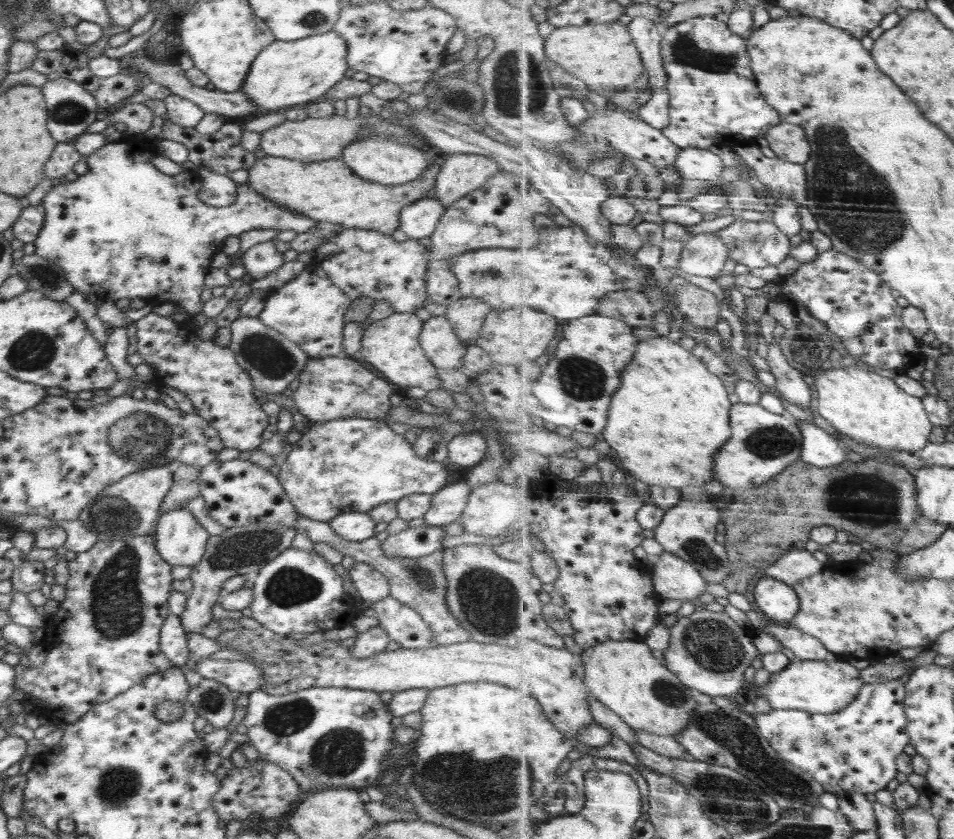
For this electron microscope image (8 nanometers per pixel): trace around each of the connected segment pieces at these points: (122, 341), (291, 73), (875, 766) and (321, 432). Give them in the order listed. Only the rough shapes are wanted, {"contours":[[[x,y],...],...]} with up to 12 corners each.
{"contours":[[[126,327],[109,334],[103,346],[118,379],[135,378],[127,362],[132,341]],[[334,29],[275,40],[240,91],[268,112],[322,99],[348,72]],[[907,686],[841,712],[756,713],[761,737],[827,792],[876,794],[911,744]],[[385,421],[310,423],[277,478],[330,522],[448,485]]]}

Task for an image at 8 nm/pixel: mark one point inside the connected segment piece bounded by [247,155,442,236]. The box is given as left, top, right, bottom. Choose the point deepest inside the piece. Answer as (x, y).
(328, 191)

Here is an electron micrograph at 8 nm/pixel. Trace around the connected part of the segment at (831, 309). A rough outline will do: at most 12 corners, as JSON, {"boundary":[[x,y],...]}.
{"boundary":[[822,252],[780,286],[890,370],[920,354],[895,289],[864,261]]}

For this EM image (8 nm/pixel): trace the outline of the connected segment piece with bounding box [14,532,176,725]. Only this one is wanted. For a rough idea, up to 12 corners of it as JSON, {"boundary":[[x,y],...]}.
{"boundary":[[154,532],[67,562],[43,665],[17,689],[77,722],[147,676],[172,566]]}

